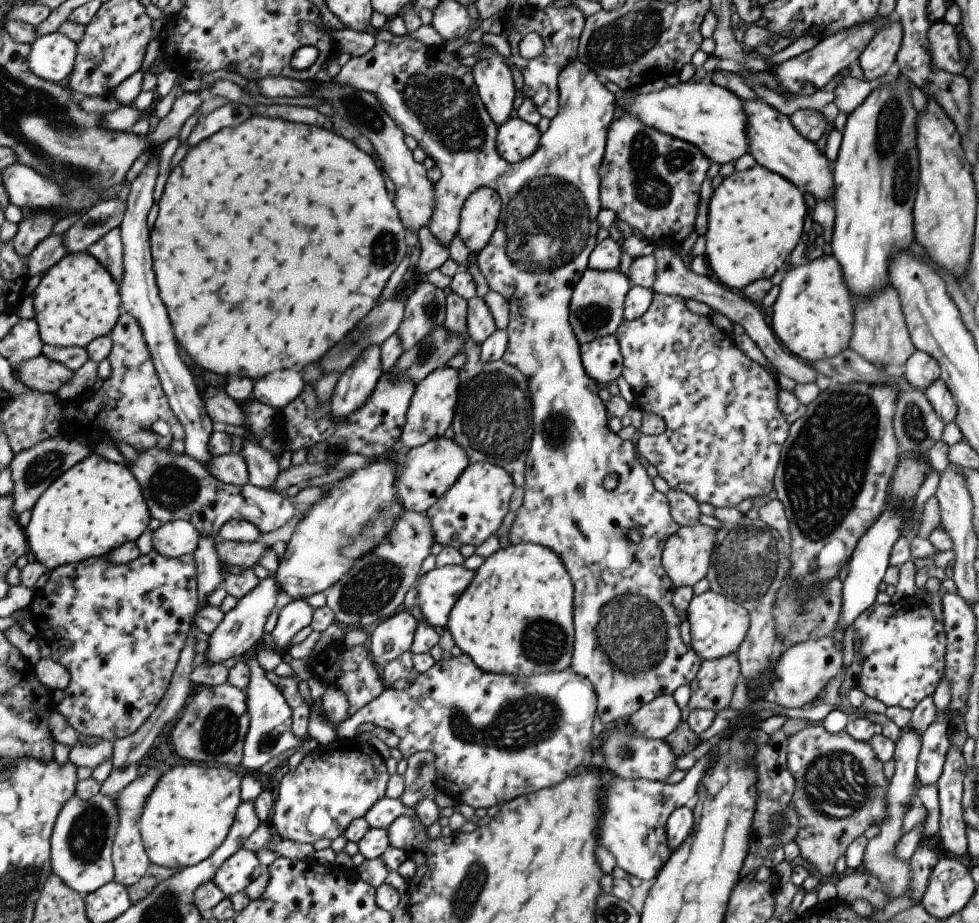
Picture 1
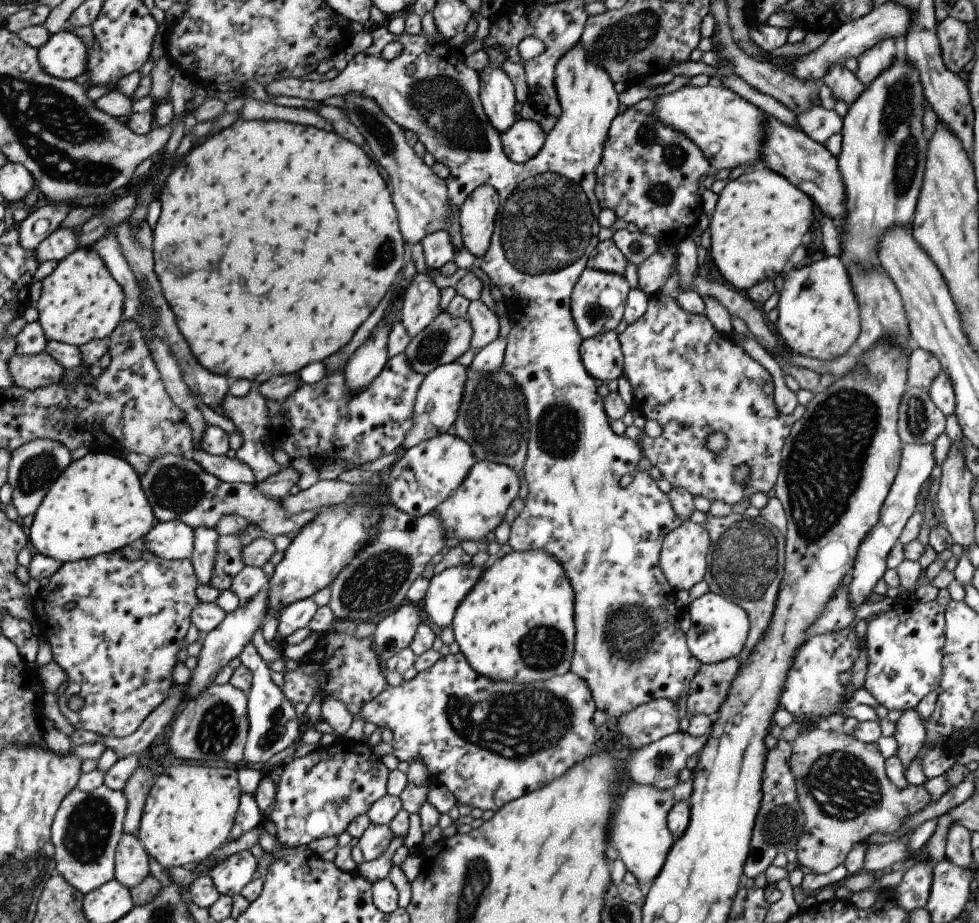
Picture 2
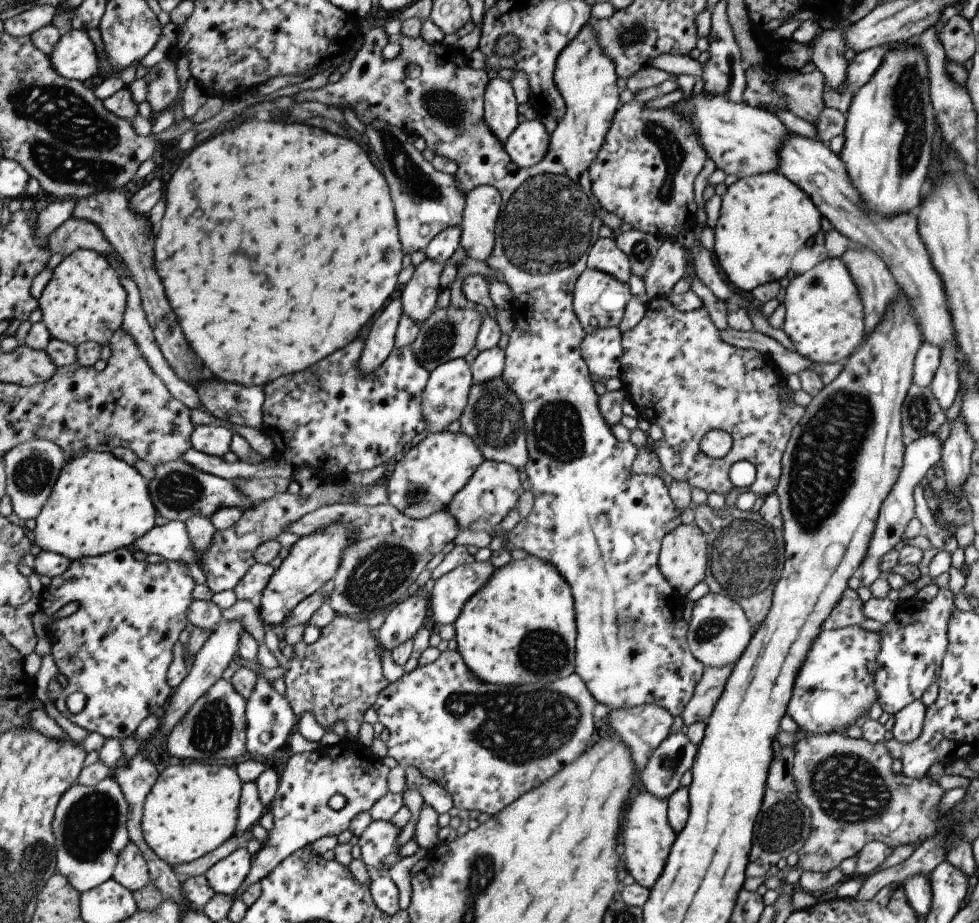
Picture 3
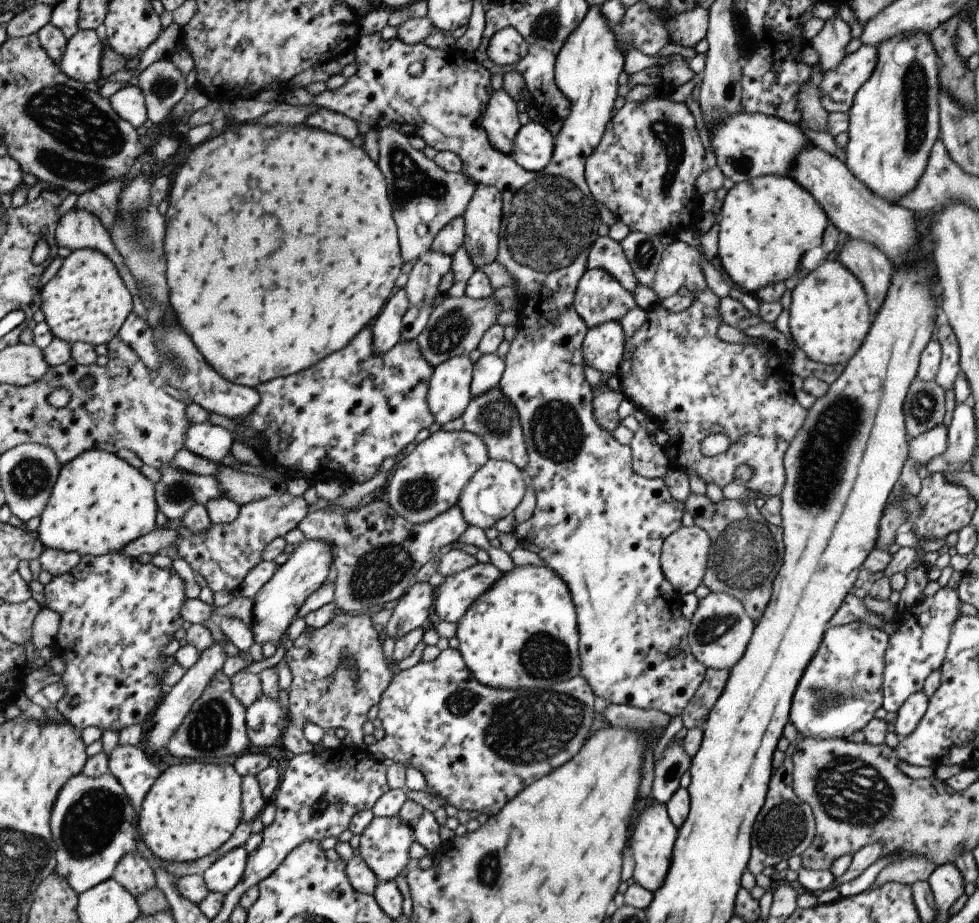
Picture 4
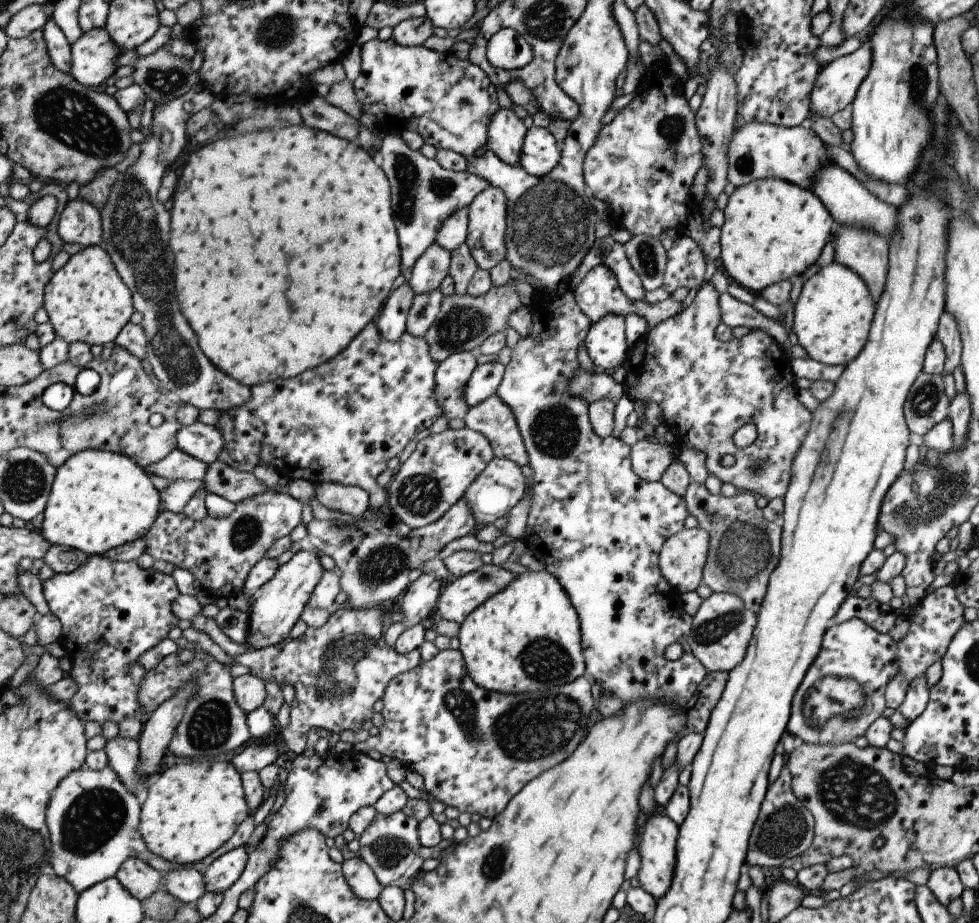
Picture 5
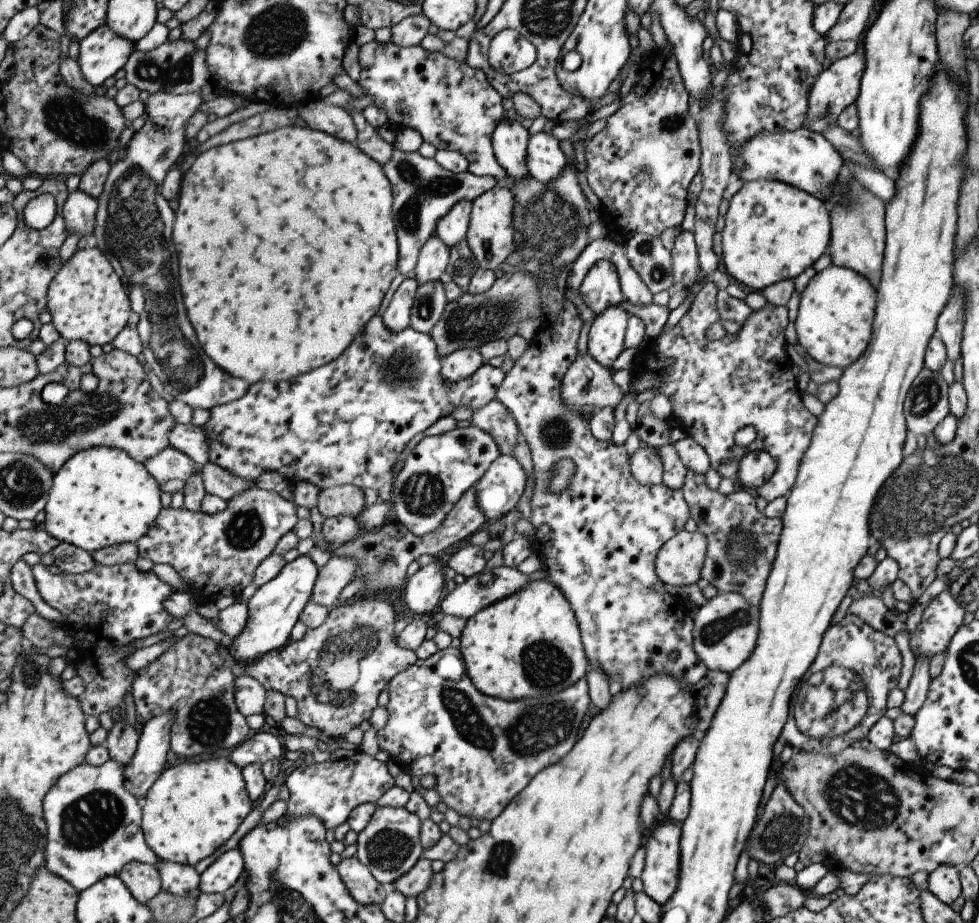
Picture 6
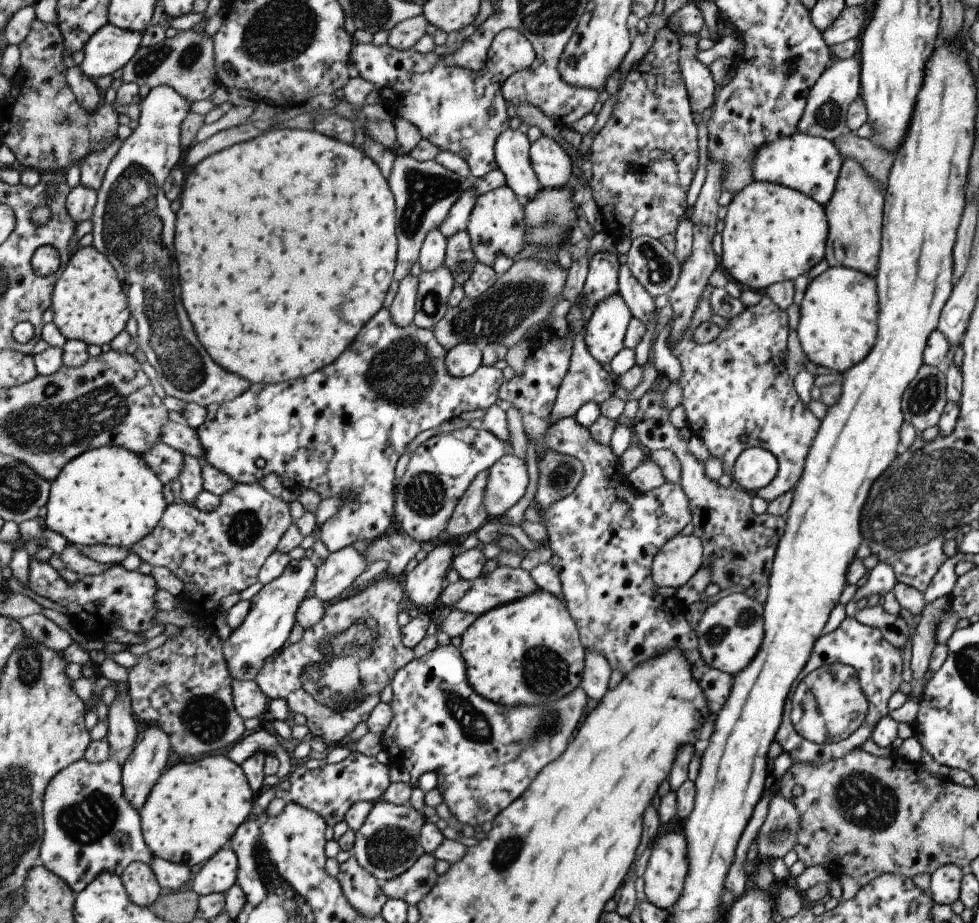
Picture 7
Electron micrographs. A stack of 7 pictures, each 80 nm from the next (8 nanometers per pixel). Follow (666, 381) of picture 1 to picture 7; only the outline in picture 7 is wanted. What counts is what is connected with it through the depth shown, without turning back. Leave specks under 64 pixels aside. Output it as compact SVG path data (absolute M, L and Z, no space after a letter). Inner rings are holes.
M707 284L696 304L689 328L680 342L673 349L669 349L679 361L682 370L681 376L675 382L679 382L682 388L680 404L685 409L685 426L703 441L709 454L720 460L722 472L730 476L734 460L742 450L749 447L768 450L776 458L777 474L767 486L755 492L756 496L768 503L796 485L820 420L814 417L807 406L798 399L792 387L792 377L785 368L784 350L788 337L786 311L781 310L764 293L757 304L745 307L737 316L726 320L726 326L720 328L715 340L702 345L693 340L692 332L697 329L698 324L707 321L713 314L708 301L711 289L711 285ZM743 434L746 436L745 442L739 441Z

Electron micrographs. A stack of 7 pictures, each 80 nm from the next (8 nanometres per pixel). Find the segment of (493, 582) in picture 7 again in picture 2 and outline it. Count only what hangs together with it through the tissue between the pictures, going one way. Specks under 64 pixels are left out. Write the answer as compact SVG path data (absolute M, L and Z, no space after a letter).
M469 562L434 574L428 580L429 586L420 601L428 620L437 628L449 626L457 605L479 580L484 568L485 565L478 567Z

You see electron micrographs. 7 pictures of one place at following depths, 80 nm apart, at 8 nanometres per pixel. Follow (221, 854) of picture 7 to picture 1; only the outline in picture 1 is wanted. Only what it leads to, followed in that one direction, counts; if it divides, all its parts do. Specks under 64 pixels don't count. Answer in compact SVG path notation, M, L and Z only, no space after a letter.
M239 848L216 868L211 880L225 897L230 897L241 892L263 870L254 852Z

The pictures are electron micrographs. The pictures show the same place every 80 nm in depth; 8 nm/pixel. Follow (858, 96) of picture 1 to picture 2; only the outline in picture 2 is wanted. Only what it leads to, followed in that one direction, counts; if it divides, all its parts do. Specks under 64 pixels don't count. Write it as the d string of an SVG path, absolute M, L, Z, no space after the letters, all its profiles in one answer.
M833 63L822 76L822 84L829 87L830 94L837 101L850 106L865 88L845 65Z

